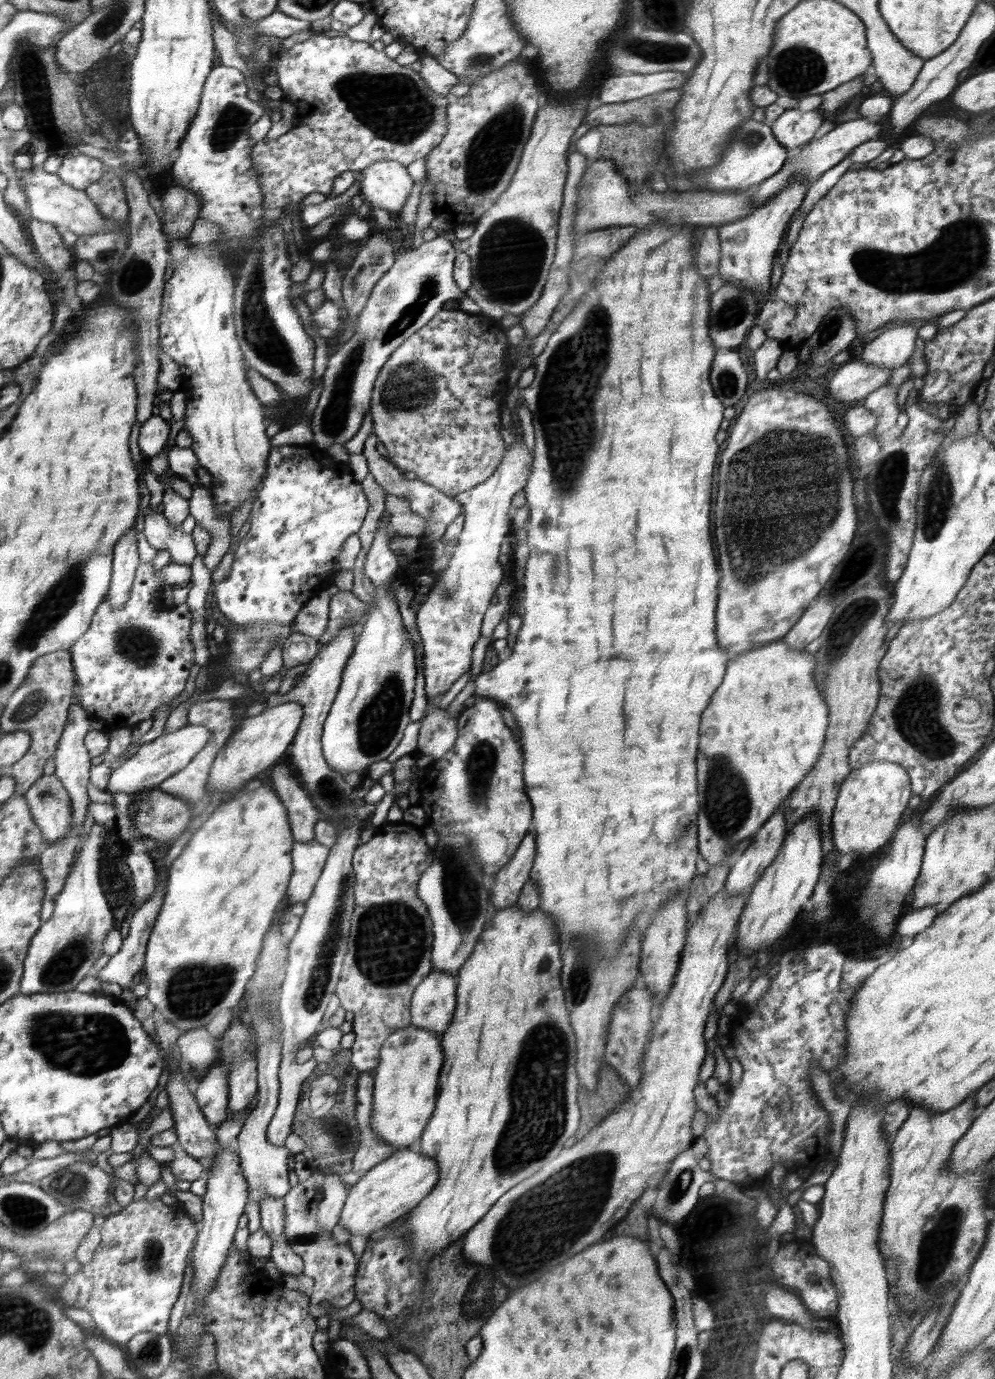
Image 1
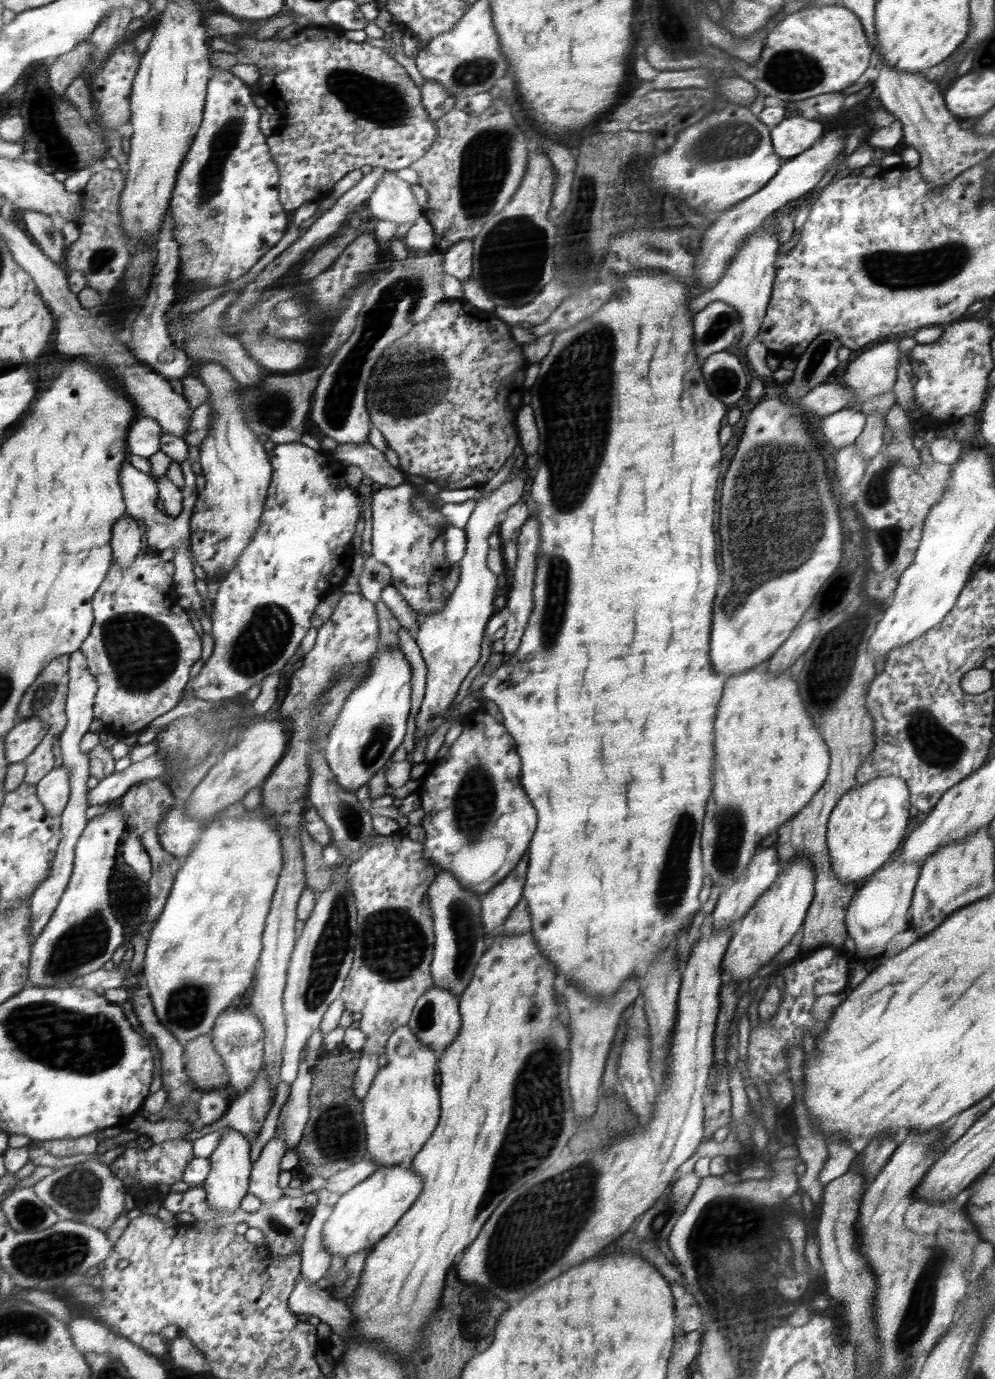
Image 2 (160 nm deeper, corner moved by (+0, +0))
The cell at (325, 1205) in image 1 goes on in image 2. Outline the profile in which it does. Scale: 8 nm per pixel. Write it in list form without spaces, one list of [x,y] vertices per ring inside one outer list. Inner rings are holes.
[[[322,1199],[313,1210],[309,1218],[309,1228],[305,1243],[301,1248],[302,1276],[311,1284],[315,1284],[324,1277],[330,1268],[331,1254],[325,1249],[324,1226],[330,1216],[334,1204],[328,1204]]]

